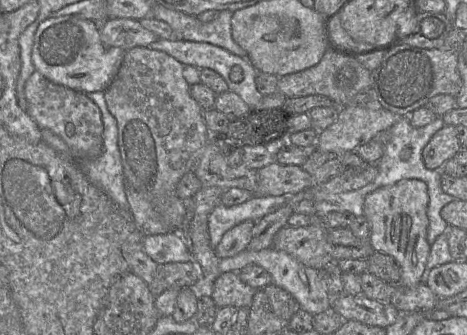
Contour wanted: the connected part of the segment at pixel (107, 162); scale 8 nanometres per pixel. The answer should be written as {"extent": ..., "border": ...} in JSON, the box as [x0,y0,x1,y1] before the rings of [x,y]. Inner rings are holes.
{"extent":[75,91,129,214],"border":[[[103,91],[86,94],[100,109],[103,121],[103,152],[94,159],[75,160],[88,180],[104,191],[115,205],[129,214],[126,180],[118,147],[118,126],[107,108]]]}

